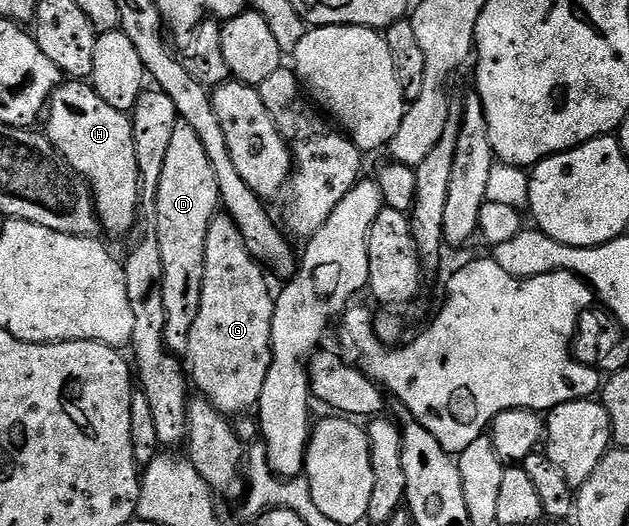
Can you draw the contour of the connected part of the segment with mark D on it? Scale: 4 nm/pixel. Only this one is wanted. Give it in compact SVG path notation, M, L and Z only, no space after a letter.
M177 120L174 135L170 138L170 147L166 154L166 164L162 166L162 179L158 183L156 208L154 210L154 232L158 247L162 251L162 303L166 303L166 335L164 342L168 350L177 355L187 354L190 347L190 331L194 328L194 319L198 319L198 307L202 303L202 271L206 263L206 231L210 223L221 212L218 179L214 179L214 167L210 167L210 158L198 134L186 124Z

